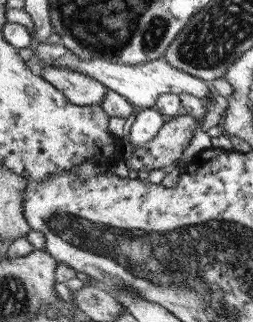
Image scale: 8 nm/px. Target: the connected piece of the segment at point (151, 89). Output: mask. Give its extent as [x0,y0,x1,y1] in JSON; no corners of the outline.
[26,56,214,109]

